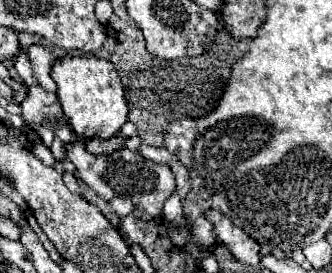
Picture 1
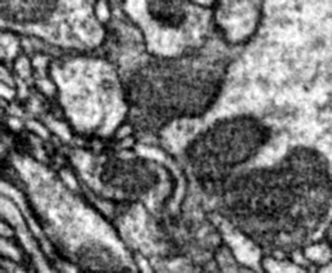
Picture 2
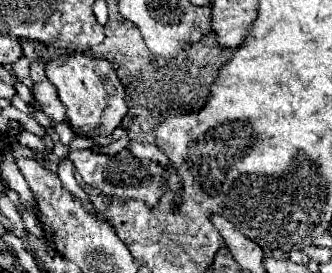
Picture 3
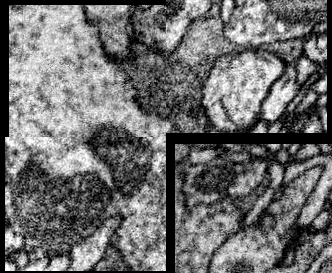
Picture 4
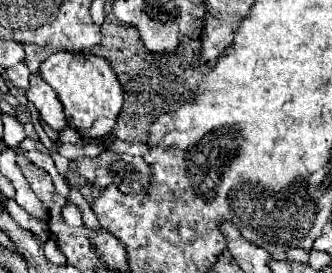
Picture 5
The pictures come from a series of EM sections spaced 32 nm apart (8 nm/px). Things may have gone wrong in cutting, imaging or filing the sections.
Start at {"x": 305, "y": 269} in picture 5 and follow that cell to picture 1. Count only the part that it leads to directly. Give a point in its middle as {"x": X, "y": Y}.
{"x": 285, "y": 269}

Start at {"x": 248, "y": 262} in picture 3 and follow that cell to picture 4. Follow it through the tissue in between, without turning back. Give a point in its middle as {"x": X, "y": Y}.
{"x": 84, "y": 254}

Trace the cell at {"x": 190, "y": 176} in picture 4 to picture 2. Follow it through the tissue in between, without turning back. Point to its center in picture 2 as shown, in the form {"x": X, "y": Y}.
{"x": 114, "y": 176}

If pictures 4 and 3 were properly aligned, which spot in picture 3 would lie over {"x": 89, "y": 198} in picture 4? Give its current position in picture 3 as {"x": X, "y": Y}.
{"x": 246, "y": 201}

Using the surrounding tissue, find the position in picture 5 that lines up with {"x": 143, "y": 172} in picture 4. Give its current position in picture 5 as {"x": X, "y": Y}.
{"x": 192, "y": 175}

